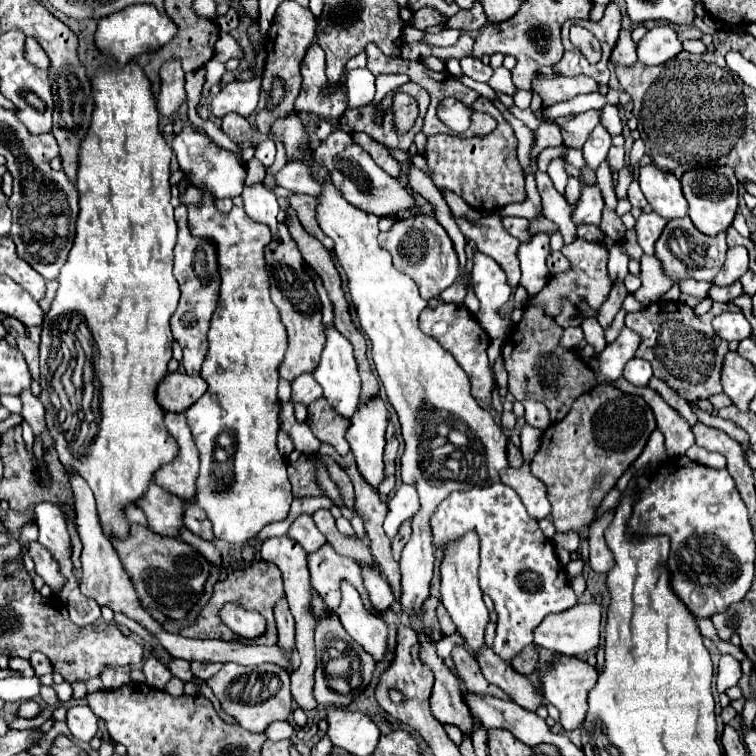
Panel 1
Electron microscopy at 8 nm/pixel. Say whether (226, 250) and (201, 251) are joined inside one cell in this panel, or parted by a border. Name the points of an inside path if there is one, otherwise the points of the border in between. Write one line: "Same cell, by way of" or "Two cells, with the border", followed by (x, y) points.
Two cells, with the border (186, 207), (188, 210), (190, 233), (198, 239), (208, 240), (215, 247), (216, 252), (221, 281), (220, 296), (208, 331)

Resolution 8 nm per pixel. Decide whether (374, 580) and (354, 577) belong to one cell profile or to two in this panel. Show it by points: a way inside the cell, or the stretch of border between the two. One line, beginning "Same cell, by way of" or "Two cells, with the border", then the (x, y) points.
Two cells, with the border (360, 565), (360, 567), (362, 568), (365, 588), (369, 593), (372, 605), (377, 610), (381, 611)

